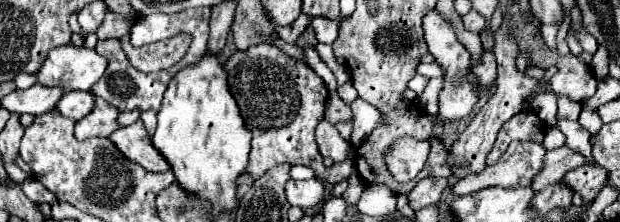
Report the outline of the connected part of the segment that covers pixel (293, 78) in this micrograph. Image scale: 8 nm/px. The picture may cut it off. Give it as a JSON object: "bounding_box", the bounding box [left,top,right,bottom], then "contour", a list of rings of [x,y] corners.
{"bounding_box":[226,44,356,184],"contour":[[[258,44],[248,48],[246,52],[238,50],[226,62],[226,70],[230,92],[240,106],[246,128],[254,134],[246,174],[250,174],[252,178],[260,178],[276,164],[288,162],[310,166],[316,178],[336,184],[356,172],[352,160],[340,164],[340,170],[326,170],[322,164],[322,156],[314,140],[314,130],[324,118],[328,90],[324,80],[310,66],[286,56],[276,46]]]}

